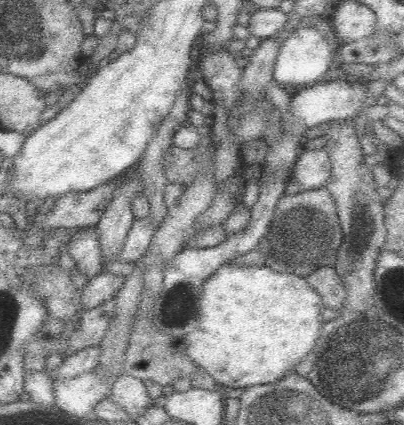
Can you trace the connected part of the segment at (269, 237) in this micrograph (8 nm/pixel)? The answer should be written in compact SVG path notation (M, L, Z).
M320 187L295 195L281 196L266 235L258 240L258 246L269 268L305 277L319 266L333 266L341 242L343 231L338 221L335 202L329 191Z

